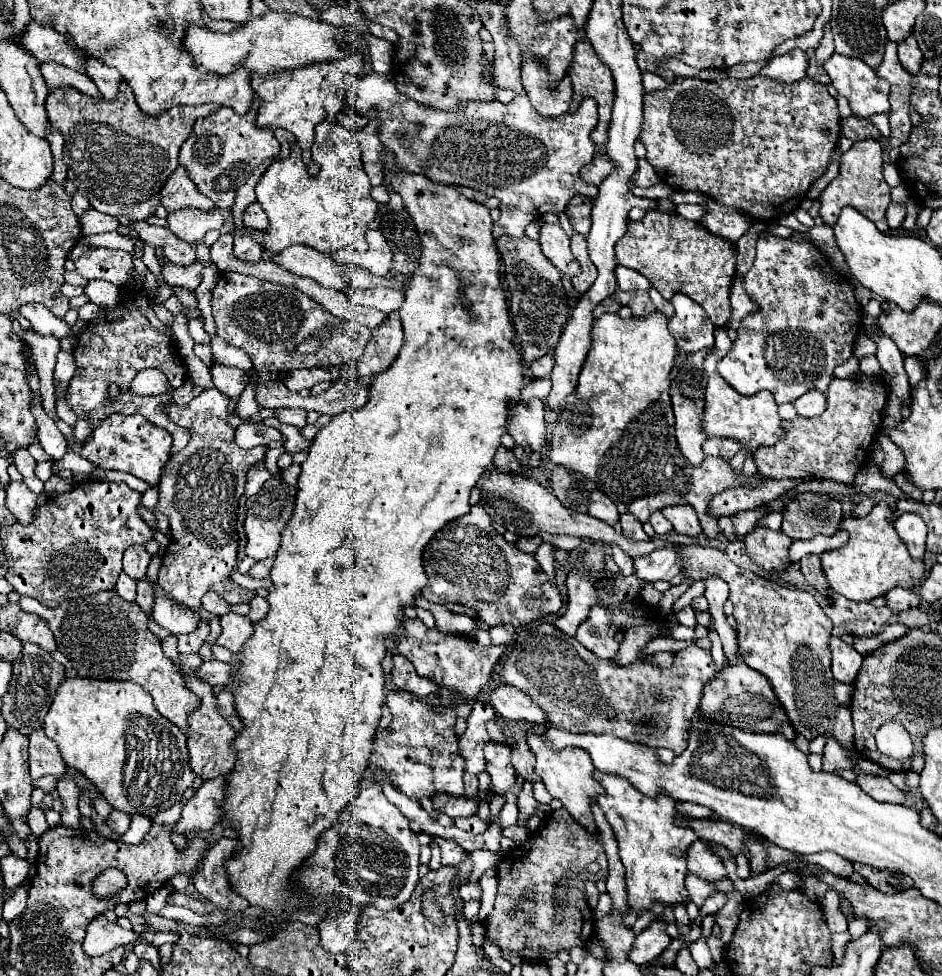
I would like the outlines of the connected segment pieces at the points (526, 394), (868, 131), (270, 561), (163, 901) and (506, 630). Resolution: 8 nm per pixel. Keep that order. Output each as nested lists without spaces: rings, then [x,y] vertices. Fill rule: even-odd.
[[[548,377],[534,379],[532,383],[524,385],[524,389],[522,389],[522,397],[526,401],[528,399],[544,399],[548,393],[550,393],[550,381],[548,381]]]
[[[850,115],[848,119],[842,119],[842,135],[852,139],[852,141],[860,141],[860,139],[880,139],[880,131],[876,129],[876,125],[872,125],[870,119],[860,119]]]
[[[274,557],[262,559],[262,561],[258,561],[258,563],[248,571],[248,575],[250,575],[250,577],[256,577],[256,579],[264,579],[264,577],[270,575],[272,565],[274,565]]]
[[[160,888],[152,895],[149,895],[145,901],[147,903],[146,913],[158,913],[163,907],[167,905],[167,897],[170,892],[166,888]]]
[[[496,625],[496,627],[490,627],[488,633],[490,633],[494,645],[502,645],[502,643],[508,643],[512,639],[514,627],[512,625]]]

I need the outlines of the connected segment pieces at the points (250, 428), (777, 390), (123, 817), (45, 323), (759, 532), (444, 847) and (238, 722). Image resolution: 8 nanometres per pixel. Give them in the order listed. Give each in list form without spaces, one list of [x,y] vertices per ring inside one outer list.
[[[263,422],[241,424],[236,431],[236,443],[246,449],[256,445],[266,445],[272,441],[282,441],[282,435],[278,429],[272,429]]]
[[[794,231],[792,237],[780,239],[772,235],[760,235],[756,243],[756,259],[750,271],[744,275],[744,291],[756,303],[754,313],[746,315],[738,327],[738,337],[732,349],[718,361],[720,375],[740,393],[754,395],[758,391],[772,391],[776,403],[796,401],[802,393],[816,387],[820,391],[828,389],[834,377],[834,367],[842,365],[854,347],[854,327],[856,335],[862,331],[862,307],[854,297],[854,287],[848,277],[834,269],[830,259],[808,241],[802,233]]]
[[[114,809],[114,811],[108,815],[106,825],[108,825],[108,827],[112,827],[116,833],[126,833],[126,831],[128,831],[128,827],[130,827],[130,815]]]
[[[26,303],[20,307],[20,315],[24,315],[30,323],[32,329],[40,335],[54,335],[58,339],[68,337],[70,325],[64,323],[62,319],[58,319],[50,309],[46,309],[42,303]]]
[[[756,525],[748,535],[744,535],[746,551],[754,563],[768,571],[784,569],[788,561],[788,545],[792,539],[782,531],[772,531],[762,525]]]
[[[432,837],[432,841],[442,851],[442,865],[458,865],[462,861],[464,849],[456,841],[450,841],[450,839],[444,839],[444,837]]]
[[[220,691],[218,693],[218,701],[220,701],[220,713],[226,717],[226,721],[240,731],[242,729],[242,719],[236,717],[236,707],[234,707],[234,697],[232,691]]]

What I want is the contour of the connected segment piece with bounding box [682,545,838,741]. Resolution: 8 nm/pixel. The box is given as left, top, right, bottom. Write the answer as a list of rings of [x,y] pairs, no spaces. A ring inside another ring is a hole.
[[[684,545],[682,553],[684,571],[692,579],[704,579],[710,573],[730,585],[730,601],[734,603],[734,619],[738,623],[738,655],[748,667],[768,677],[796,733],[804,735],[808,741],[818,735],[830,737],[832,717],[838,707],[832,689],[834,679],[830,673],[828,647],[832,623],[816,603],[814,595],[792,585],[762,579],[752,571],[742,571],[724,551],[714,547]]]

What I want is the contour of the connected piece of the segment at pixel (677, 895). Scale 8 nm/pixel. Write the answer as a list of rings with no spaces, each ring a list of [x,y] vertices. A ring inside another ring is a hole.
[[[594,771],[594,779],[606,791],[596,797],[596,803],[602,807],[608,823],[612,825],[620,847],[620,859],[626,867],[628,905],[634,911],[644,911],[652,901],[662,901],[666,905],[688,901],[688,891],[684,887],[684,877],[688,873],[686,849],[698,839],[698,835],[686,825],[686,817],[676,807],[678,801],[668,797],[668,793],[648,797],[620,775]]]

